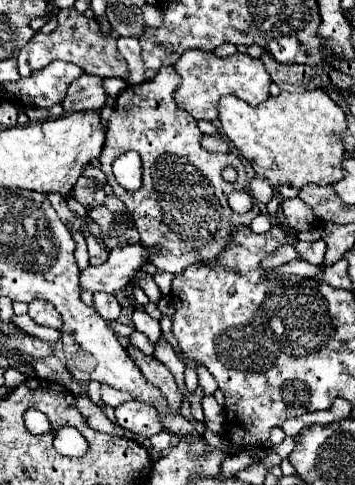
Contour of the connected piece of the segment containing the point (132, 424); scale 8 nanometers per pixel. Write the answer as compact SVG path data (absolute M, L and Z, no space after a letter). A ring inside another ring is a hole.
M129 400L129 402L123 402L121 406L117 406L115 416L117 416L119 426L123 426L143 438L151 438L153 434L159 434L163 430L157 410L149 404L137 402L137 400Z

